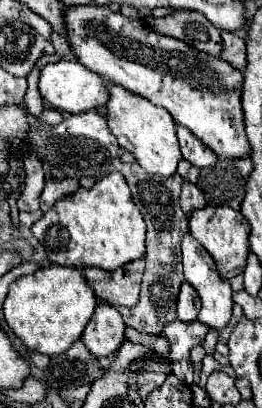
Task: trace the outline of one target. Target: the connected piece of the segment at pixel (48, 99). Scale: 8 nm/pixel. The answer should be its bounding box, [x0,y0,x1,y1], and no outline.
[39,59,107,113]

